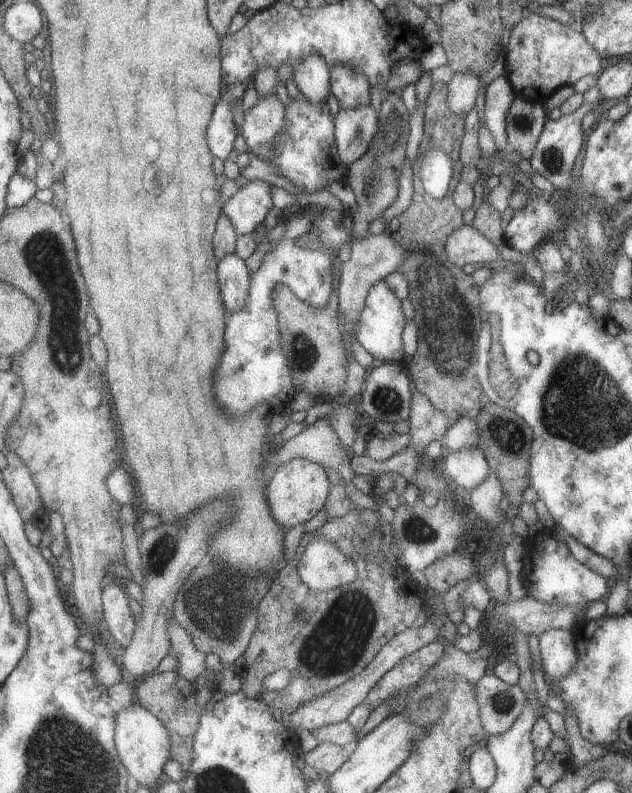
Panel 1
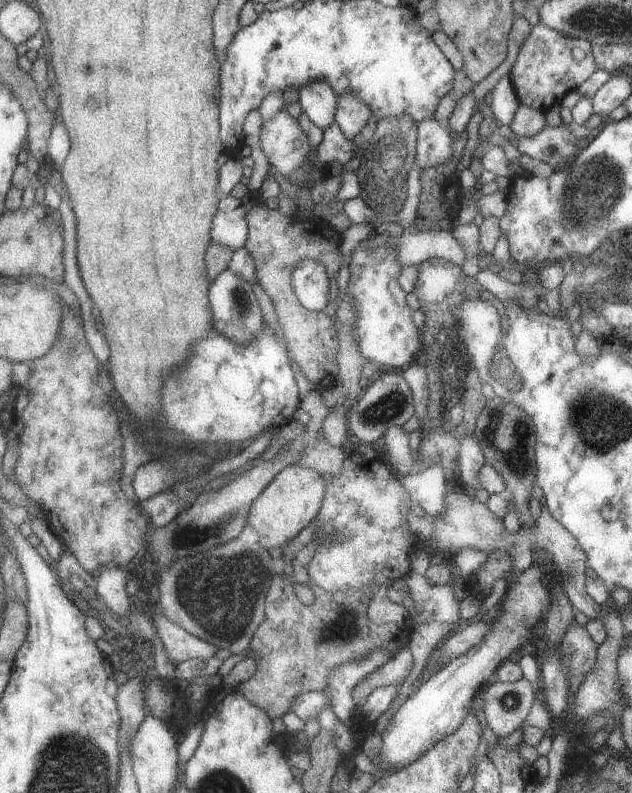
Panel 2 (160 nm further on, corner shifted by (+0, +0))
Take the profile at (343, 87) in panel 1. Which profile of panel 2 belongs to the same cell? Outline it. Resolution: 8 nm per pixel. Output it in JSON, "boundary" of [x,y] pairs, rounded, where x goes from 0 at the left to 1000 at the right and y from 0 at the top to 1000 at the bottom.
{"boundary":[[[557,113],[536,120],[536,134],[532,154],[555,177],[562,177],[571,164],[584,156],[587,146],[592,146],[587,135]]]}

